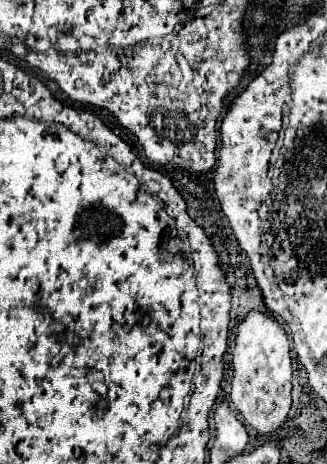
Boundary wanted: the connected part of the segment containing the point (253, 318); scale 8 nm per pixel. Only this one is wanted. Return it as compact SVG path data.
M250 311L246 319L240 323L232 355L234 355L232 359L234 379L230 399L234 407L240 411L244 421L260 435L276 431L288 419L288 411L292 405L290 397L292 359L290 359L290 343L284 329L272 317L260 311Z

